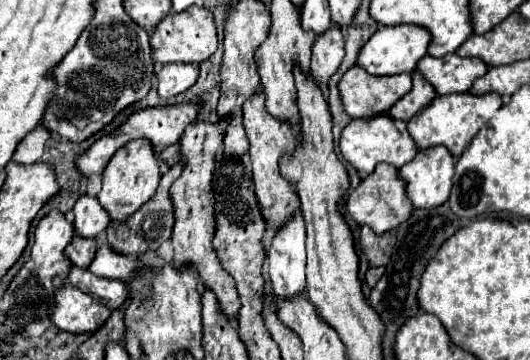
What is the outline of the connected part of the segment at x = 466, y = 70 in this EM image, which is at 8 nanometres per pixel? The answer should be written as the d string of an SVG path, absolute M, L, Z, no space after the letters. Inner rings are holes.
M447 54L443 58L421 58L417 70L435 86L437 94L443 96L453 92L467 92L473 80L487 72L487 66L477 58L471 60L457 54Z

